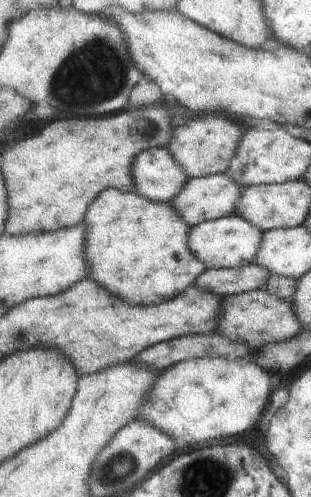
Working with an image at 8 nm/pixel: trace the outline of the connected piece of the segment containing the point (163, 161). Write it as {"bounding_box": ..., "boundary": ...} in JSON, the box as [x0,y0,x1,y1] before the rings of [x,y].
{"bounding_box":[133,146,189,203],"boundary":[[[168,146],[144,151],[133,166],[136,193],[158,203],[170,203],[186,187],[189,176]]]}

